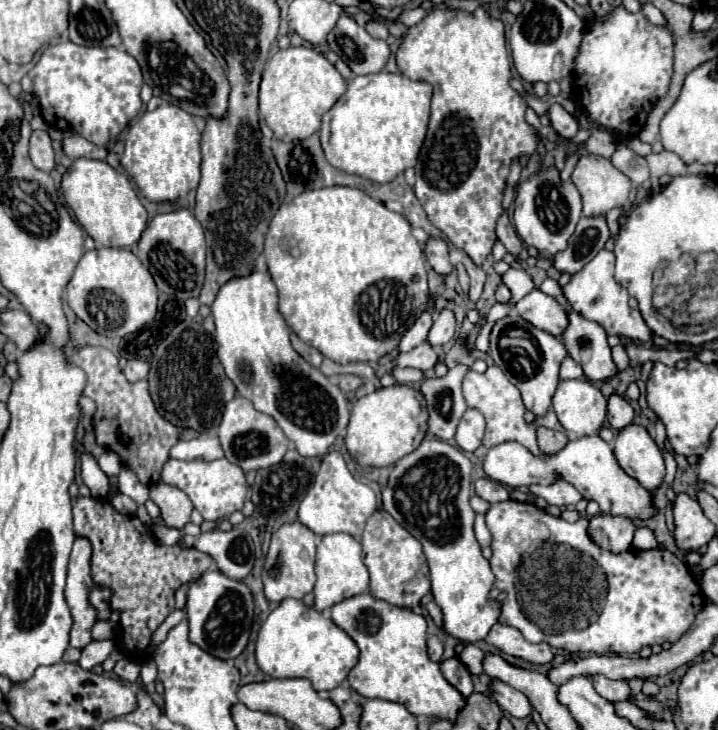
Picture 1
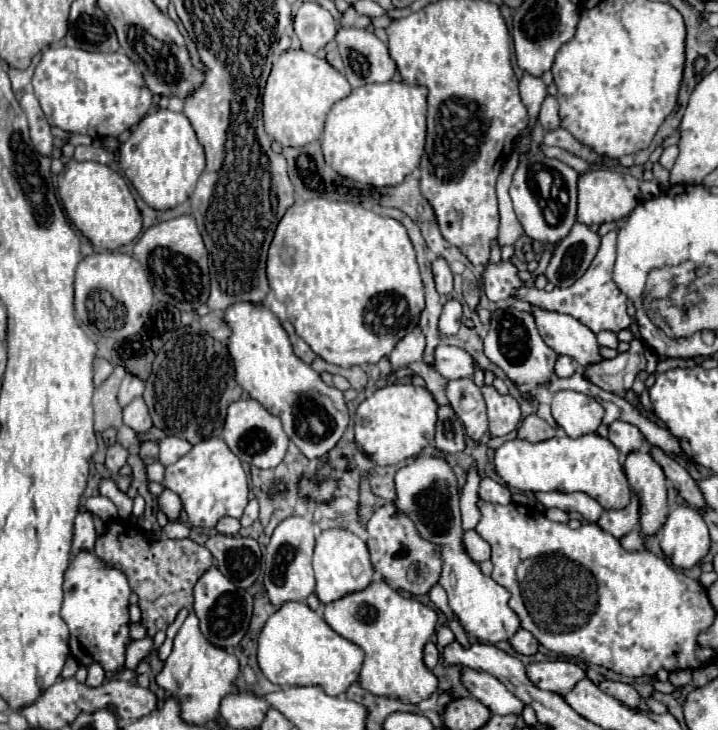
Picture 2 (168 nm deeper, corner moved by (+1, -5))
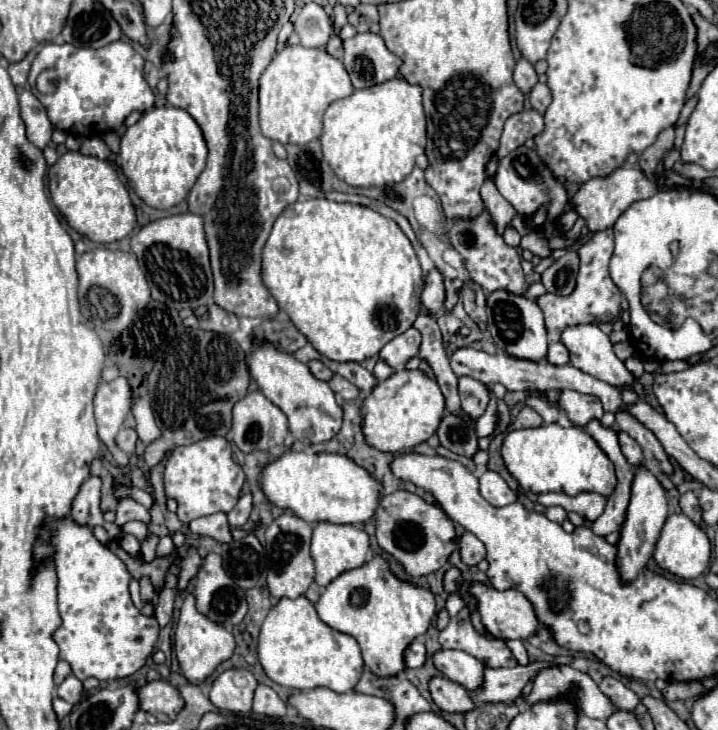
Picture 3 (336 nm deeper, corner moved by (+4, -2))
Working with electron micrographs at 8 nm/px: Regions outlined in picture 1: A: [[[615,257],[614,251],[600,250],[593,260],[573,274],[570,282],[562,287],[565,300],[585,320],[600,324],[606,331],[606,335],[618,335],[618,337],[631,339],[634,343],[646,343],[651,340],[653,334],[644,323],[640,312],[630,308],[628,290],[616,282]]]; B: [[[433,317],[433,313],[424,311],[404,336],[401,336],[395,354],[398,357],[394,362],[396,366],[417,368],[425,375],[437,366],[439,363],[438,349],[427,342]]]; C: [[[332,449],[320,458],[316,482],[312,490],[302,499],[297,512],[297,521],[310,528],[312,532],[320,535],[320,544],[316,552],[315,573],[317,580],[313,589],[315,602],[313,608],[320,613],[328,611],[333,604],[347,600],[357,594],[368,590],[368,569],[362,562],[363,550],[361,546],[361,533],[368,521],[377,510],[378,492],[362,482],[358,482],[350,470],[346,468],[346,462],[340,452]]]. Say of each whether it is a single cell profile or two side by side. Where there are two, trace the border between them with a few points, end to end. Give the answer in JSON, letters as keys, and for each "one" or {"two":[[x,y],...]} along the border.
{"A":"one","B":{"two":[[426,341],[410,351],[396,352]]},"C":{"two":[[321,536],[328,533],[345,532],[358,538]]}}

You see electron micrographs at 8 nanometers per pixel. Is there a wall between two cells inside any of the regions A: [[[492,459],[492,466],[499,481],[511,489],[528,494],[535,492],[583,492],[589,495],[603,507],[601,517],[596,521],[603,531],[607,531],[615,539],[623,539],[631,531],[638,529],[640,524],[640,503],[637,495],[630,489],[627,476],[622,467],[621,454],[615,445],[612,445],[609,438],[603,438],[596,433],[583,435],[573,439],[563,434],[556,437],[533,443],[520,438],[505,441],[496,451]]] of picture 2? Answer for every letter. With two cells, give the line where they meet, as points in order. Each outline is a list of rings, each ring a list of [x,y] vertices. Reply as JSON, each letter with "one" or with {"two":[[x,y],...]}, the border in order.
{"A":{"two":[[633,493],[623,508],[603,510]]}}

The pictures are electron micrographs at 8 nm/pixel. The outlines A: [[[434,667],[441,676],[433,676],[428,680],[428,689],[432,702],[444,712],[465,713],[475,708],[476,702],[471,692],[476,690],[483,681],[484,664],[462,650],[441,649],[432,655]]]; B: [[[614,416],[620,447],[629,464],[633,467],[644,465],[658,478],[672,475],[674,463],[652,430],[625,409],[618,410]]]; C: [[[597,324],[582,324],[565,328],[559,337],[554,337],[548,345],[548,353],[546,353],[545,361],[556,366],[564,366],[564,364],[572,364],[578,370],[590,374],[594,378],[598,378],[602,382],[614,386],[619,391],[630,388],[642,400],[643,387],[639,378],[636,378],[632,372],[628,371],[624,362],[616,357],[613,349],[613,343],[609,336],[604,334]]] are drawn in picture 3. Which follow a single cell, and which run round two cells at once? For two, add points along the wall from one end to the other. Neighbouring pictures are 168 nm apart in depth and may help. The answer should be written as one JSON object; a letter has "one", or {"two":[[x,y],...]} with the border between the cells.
{"A":{"two":[[441,675],[443,674],[460,683],[470,693]]},"B":{"two":[[618,431],[624,431],[635,441],[641,449],[644,464]]},"C":{"two":[[559,337],[568,352],[569,363]]}}

